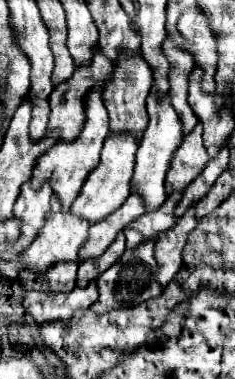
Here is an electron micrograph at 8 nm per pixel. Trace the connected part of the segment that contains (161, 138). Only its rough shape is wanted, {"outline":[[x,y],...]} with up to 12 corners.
{"outline":[[148,95],[132,189],[146,211],[166,201],[166,173],[182,143],[168,97]]}

